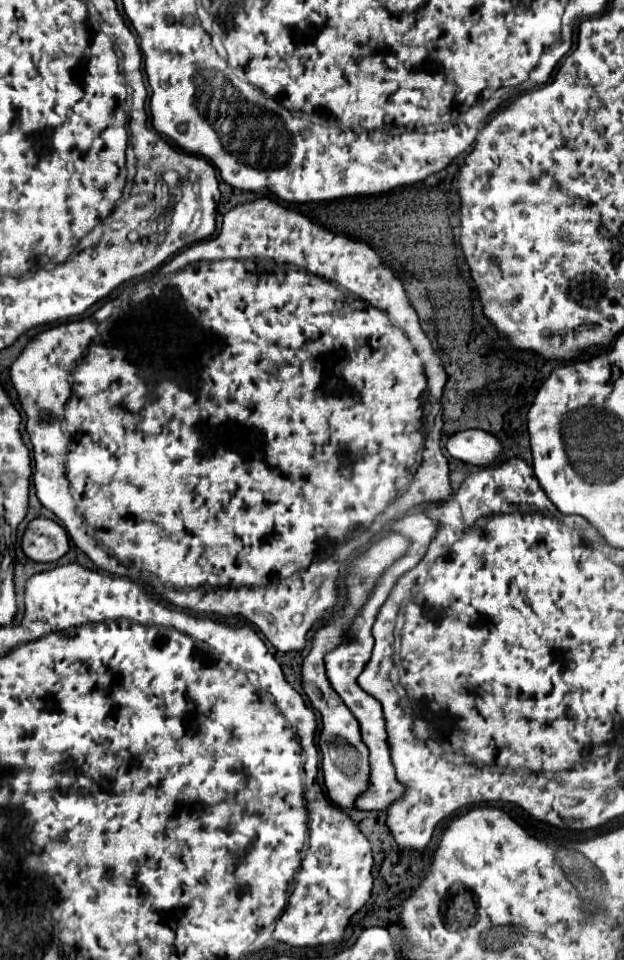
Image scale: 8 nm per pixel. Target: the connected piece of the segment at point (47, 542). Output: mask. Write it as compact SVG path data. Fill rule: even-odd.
M35 519L29 523L23 541L23 553L39 563L51 563L61 559L69 551L69 539L61 525L49 519Z

